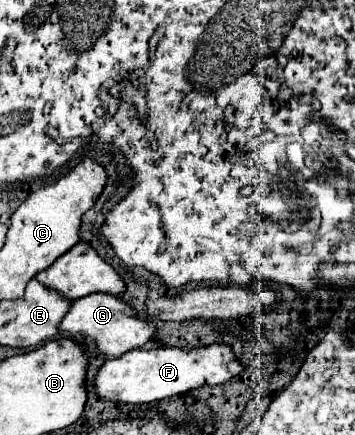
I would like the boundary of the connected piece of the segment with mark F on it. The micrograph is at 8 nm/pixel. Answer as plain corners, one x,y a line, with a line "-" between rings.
212,343
206,347
178,349
134,349
118,359
110,359
96,375
96,393
104,399
118,403
150,403
174,395
186,395
204,385
222,385
242,373
244,365
236,359
230,345

